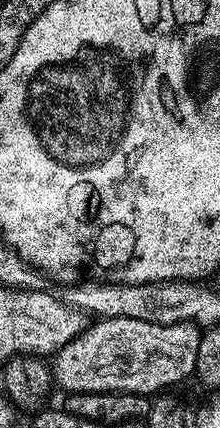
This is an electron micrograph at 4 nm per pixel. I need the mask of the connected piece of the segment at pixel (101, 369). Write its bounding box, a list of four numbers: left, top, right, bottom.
[53,317,201,397]

